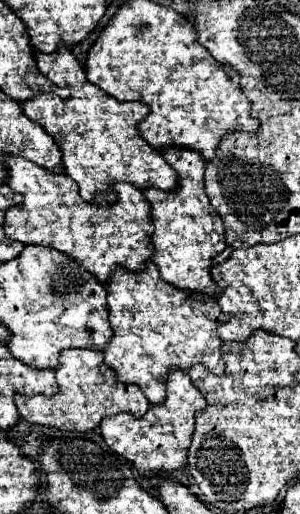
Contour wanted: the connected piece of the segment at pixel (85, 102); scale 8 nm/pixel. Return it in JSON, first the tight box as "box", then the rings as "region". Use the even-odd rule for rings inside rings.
{"box":[20,42,176,200],"region":[[[64,42],[54,54],[42,54],[34,50],[38,70],[60,88],[70,88],[70,98],[64,100],[52,92],[40,92],[34,98],[20,102],[22,110],[54,138],[62,150],[62,170],[80,188],[84,200],[92,200],[98,190],[108,192],[108,186],[116,180],[130,182],[136,188],[158,186],[162,190],[174,190],[176,172],[166,164],[162,154],[154,150],[140,134],[136,124],[150,108],[144,102],[120,102],[102,88],[88,82],[84,68]]]}

